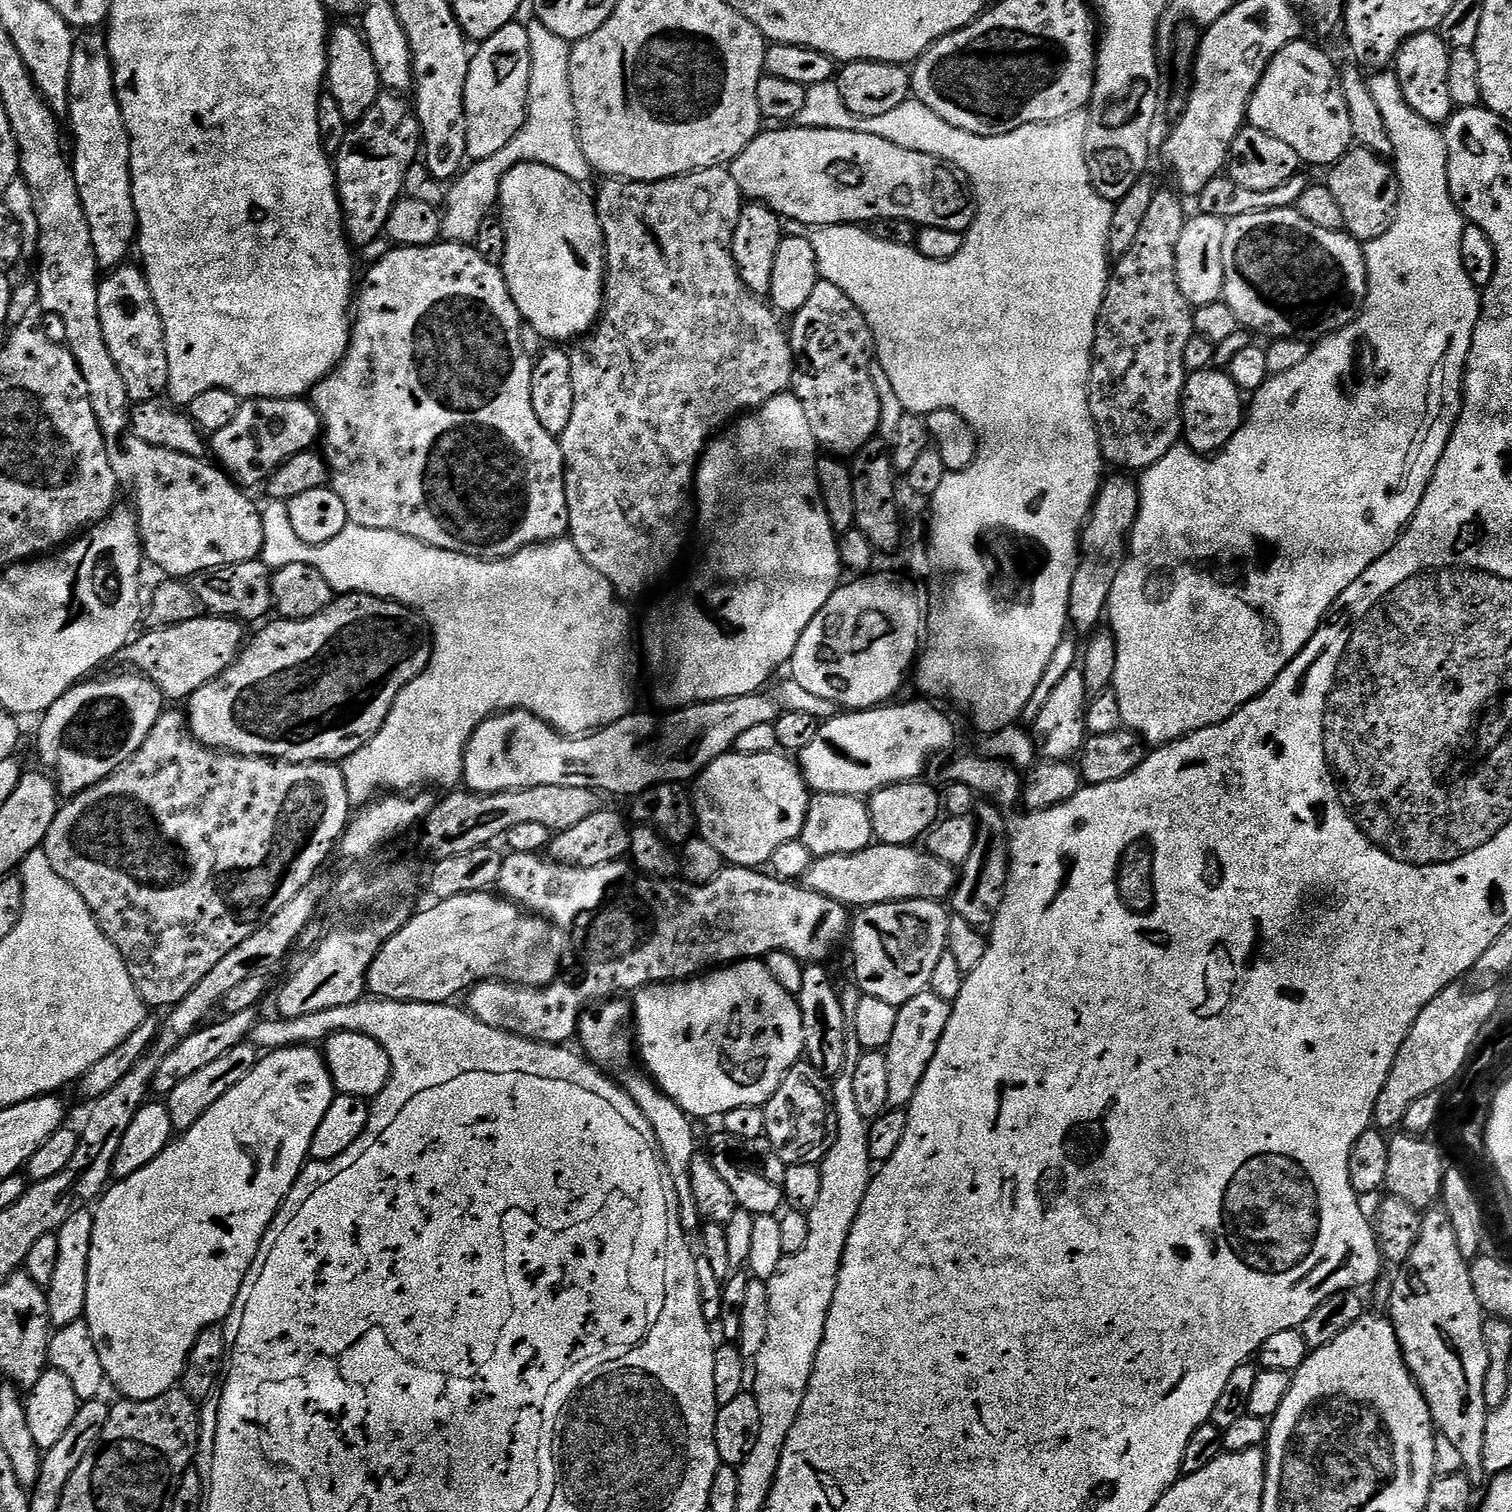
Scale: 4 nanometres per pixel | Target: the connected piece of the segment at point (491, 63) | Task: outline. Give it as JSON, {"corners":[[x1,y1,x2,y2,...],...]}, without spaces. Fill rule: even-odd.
{"corners":[[520,22,502,26,498,34,483,41,475,49,464,91,464,113,466,114,467,159,475,162,485,160,506,142,510,142,522,130,528,117,528,91,530,90,530,34]]}

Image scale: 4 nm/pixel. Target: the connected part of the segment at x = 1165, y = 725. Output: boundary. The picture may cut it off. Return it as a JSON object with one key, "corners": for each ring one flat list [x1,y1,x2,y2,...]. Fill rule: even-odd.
{"corners":[[1380,70,1376,77,1371,77,1368,80,1368,89,1374,98,1374,103,1378,106,1378,114,1382,114,1382,122,1388,131,1388,144,1392,152,1396,155,1394,159,1394,167,1398,173,1400,181,1400,205,1396,207,1396,217,1390,226,1390,230,1386,230,1386,234,1382,234,1382,238,1374,238,1367,241,1363,245,1364,257,1366,258,1366,270,1368,271,1368,297,1364,299,1364,306,1359,316,1348,323,1345,328,1339,328,1337,332,1330,336,1325,336,1319,341,1317,348,1313,347,1309,351,1308,357,1302,362,1298,362,1298,366,1294,366,1290,370,1281,372,1279,374,1269,375,1268,381,1258,389,1258,391,1251,397,1250,403,1246,408,1246,415,1244,417,1244,425,1241,426,1234,438,1230,438,1230,442,1225,448,1221,448,1219,452,1211,456,1208,454,1201,454,1195,449,1189,447,1187,443,1181,442,1175,444,1174,447,1167,452,1158,462,1154,462,1154,466,1143,469,1141,477,1138,480,1138,487,1140,489,1140,509,1136,515,1136,520,1132,524,1132,530,1129,533,1128,545,1124,557,1124,564,1119,568,1118,574,1115,575,1114,586,1110,592,1108,599,1108,622,1110,628,1116,638,1117,642,1117,664,1116,676,1114,681,1114,691,1116,697,1120,699,1120,718,1121,721,1131,731,1143,736,1145,741,1152,746,1163,746,1172,744,1176,740,1182,739,1184,736,1189,736,1191,732,1197,732,1203,728,1209,728,1212,724,1221,724,1224,720,1230,719,1235,712,1240,711,1244,704,1249,704,1254,697,1260,695,1264,689,1271,686,1276,681,1276,675,1286,668,1290,661,1292,661,1302,649,1308,644,1310,638,1320,628,1325,618,1329,615,1336,600,1345,592,1353,583,1362,575,1367,568,1374,562,1378,562,1378,558,1385,556,1396,541,1400,539,1401,532,1404,531,1409,520,1417,512,1418,506,1421,504,1422,498,1425,496,1425,490,1432,480,1434,470,1437,468,1438,462,1441,460,1442,454,1445,452,1446,443,1449,441,1450,434,1453,433,1453,428,1457,424,1457,418,1460,417,1463,408,1463,382,1464,374,1468,365,1468,355,1470,354,1470,346,1472,345,1472,335,1474,334,1474,326,1480,317,1480,297,1482,295,1481,289,1477,288,1475,282,1470,278,1470,274,1466,274,1466,266,1462,262,1462,234,1464,233,1464,225,1466,223,1460,211,1456,208,1456,203,1452,201,1450,194,1450,186,1448,185,1448,147,1444,141,1443,131,1437,125,1431,124,1426,118,1422,118,1422,114,1414,114,1414,110,1410,110,1410,106,1406,102,1406,98,1400,89,1398,78,1388,70],[1217,567,1228,567,1236,569,1240,575,1247,574,1252,580,1253,587,1259,592,1258,602,1214,602,1214,600,1206,600,1201,595,1201,587,1206,576,1211,569],[1184,646,1196,646,1196,652,1188,652,1188,648]]}

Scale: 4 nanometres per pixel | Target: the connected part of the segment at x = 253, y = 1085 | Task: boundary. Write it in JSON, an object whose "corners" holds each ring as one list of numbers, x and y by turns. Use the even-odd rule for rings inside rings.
{"corners":[[303,1042,297,1043,291,1048,278,1048,269,1051,267,1054,261,1055,256,1061,254,1070,250,1070,250,1074,246,1078,242,1078,242,1082,238,1082,238,1086,231,1088,226,1094,222,1094,222,1098,218,1098,218,1102,214,1102,214,1106,210,1106,210,1110,206,1110,206,1114,202,1114,202,1118,198,1118,198,1122,194,1122,194,1126,190,1126,190,1130,179,1133,173,1139,172,1143,166,1146,166,1150,162,1150,162,1154,158,1154,158,1158,154,1158,154,1162,150,1162,150,1166,142,1166,142,1170,138,1170,138,1174,130,1174,124,1180,116,1180,99,1197,98,1203,94,1208,92,1218,92,1245,90,1246,90,1270,88,1271,88,1281,86,1282,86,1306,84,1307,83,1319,87,1320,90,1326,90,1334,94,1334,94,1346,98,1346,98,1358,102,1358,102,1366,104,1367,104,1375,107,1383,112,1384,120,1391,121,1397,130,1400,149,1400,150,1398,158,1398,158,1394,166,1394,173,1391,180,1383,180,1375,184,1372,186,1366,186,1358,190,1354,190,1350,194,1346,194,1342,198,1338,198,1334,202,1334,202,1330,209,1328,211,1324,220,1324,232,1312,232,1307,237,1307,238,1301,242,1296,242,1289,245,1287,246,1281,249,1279,250,1273,256,1264,256,1256,260,1253,260,1243,266,1234,266,1230,272,1224,272,1219,278,1214,278,1210,282,1206,282,1202,290,1194,290,1190,294,1186,294,1182,299,1178,300,1171,305,1164,309,1163,310,1142,314,1142,314,1130,318,1130,318,1122,322,1122,326,1110,330,1110,330,1102,336,1097,337,1091,332,1084,332,1075,328,1072,328,1063,324,1060,324,1053,319,1047,307,1048]]}

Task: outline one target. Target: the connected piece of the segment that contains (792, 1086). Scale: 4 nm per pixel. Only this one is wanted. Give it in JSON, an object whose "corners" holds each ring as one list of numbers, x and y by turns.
{"corners":[[807,1062,796,1067,782,1078,778,1090,763,1104,766,1114,764,1136,781,1165,819,1165,836,1136,836,1113,829,1096,830,1080]]}

